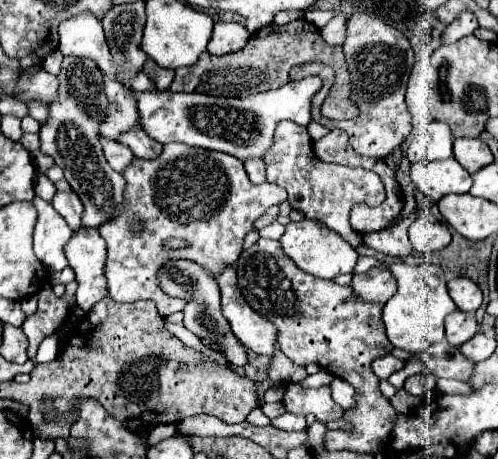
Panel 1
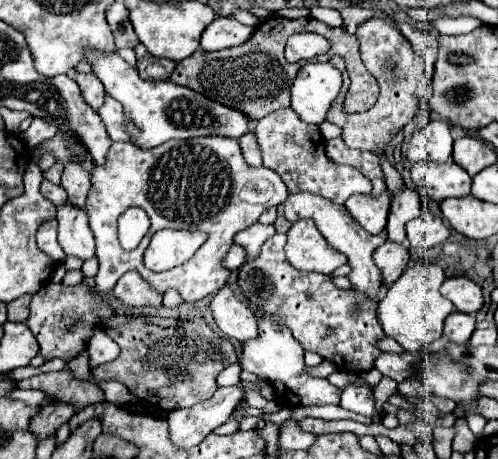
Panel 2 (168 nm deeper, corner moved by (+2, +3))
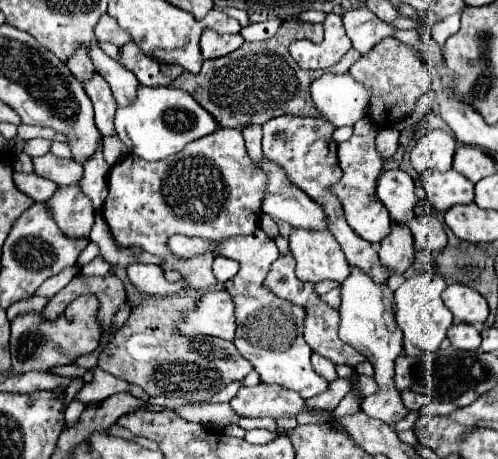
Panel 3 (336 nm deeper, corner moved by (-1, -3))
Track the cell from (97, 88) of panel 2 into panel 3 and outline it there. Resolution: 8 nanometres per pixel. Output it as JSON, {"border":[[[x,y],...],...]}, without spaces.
{"border":[[[79,46],[75,52],[73,52],[73,58],[69,58],[67,62],[69,70],[73,72],[73,76],[79,80],[79,82],[85,82],[87,78],[93,76],[93,64],[91,64],[91,58],[89,58],[89,52],[87,52],[87,46]]]}

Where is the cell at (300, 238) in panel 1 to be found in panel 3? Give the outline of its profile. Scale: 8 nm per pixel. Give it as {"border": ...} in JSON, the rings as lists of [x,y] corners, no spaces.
{"border":[[[293,228],[289,244],[297,262],[297,278],[303,282],[333,280],[343,284],[351,274],[341,246],[337,246],[337,240],[327,230]]]}

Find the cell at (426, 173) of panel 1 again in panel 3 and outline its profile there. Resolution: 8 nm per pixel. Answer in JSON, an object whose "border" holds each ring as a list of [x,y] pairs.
{"border":[[[427,170],[423,174],[423,188],[427,192],[427,200],[439,212],[445,212],[455,204],[473,202],[473,182],[469,182],[463,174],[455,170],[449,172]]]}

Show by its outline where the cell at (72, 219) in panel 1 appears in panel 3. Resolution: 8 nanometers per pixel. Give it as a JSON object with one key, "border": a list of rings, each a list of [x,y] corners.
{"border":[[[15,172],[15,184],[17,188],[21,188],[23,194],[27,194],[29,198],[33,198],[35,202],[45,202],[53,196],[53,192],[57,190],[57,186],[37,174],[25,174],[25,172]]]}

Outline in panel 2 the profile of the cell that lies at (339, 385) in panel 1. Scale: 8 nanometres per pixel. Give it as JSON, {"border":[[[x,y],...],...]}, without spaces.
{"border":[[[346,386],[342,390],[342,400],[340,406],[346,410],[352,410],[356,414],[362,414],[366,418],[374,416],[374,396],[370,388],[360,388],[360,386]]]}

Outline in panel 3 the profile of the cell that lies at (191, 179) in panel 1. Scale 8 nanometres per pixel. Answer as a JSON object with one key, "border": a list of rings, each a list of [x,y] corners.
{"border":[[[219,128],[213,134],[207,134],[205,138],[193,140],[191,144],[185,146],[185,150],[161,162],[145,162],[143,158],[137,158],[133,154],[125,156],[109,172],[109,196],[103,204],[103,216],[117,242],[139,244],[145,252],[151,252],[165,260],[163,270],[179,270],[181,276],[189,280],[189,288],[209,290],[209,288],[215,288],[217,284],[211,272],[215,254],[205,252],[189,260],[179,260],[167,248],[169,236],[173,234],[199,236],[199,238],[207,238],[217,244],[229,236],[251,234],[257,228],[257,214],[261,214],[263,190],[265,190],[265,174],[253,168],[251,158],[245,150],[241,132],[233,128]]]}

